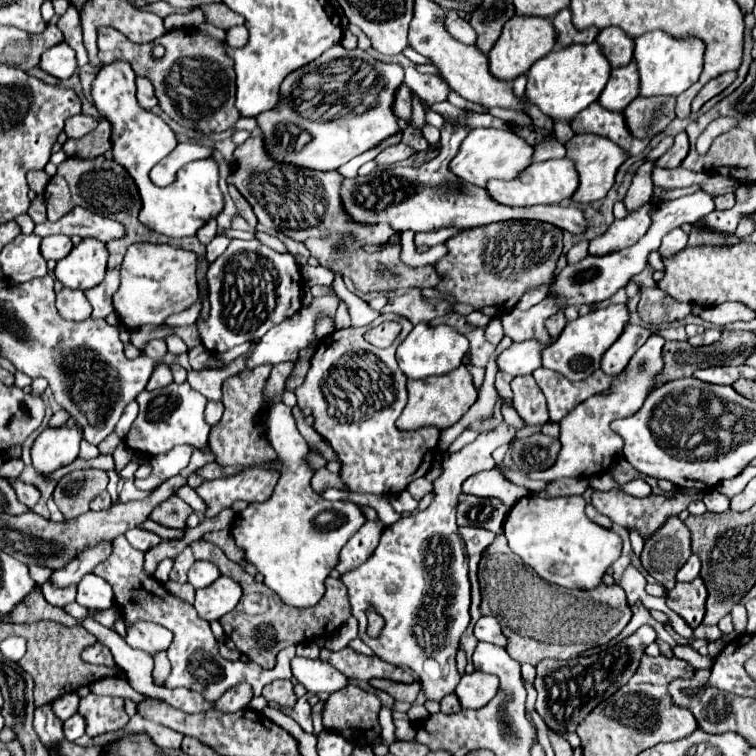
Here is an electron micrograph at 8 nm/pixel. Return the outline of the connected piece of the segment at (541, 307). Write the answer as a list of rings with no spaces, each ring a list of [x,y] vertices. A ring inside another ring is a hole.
[[[543,300],[537,306],[533,306],[527,312],[521,310],[511,310],[505,316],[501,316],[503,320],[503,330],[505,334],[513,340],[513,342],[523,342],[523,340],[539,340],[543,346],[549,344],[549,334],[545,330],[545,320],[555,314],[559,308],[555,304],[555,300]]]

